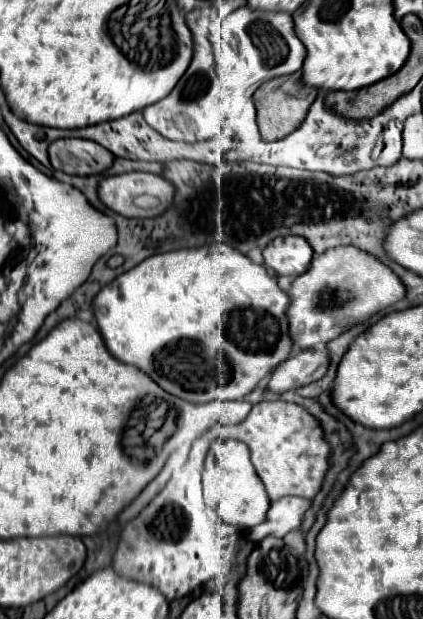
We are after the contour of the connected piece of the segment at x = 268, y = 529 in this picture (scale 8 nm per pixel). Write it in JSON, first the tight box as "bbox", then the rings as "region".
{"bbox":[248,497,312,543],"region":[[[282,497],[280,501],[274,501],[268,511],[268,519],[262,525],[256,525],[250,529],[248,537],[258,543],[266,535],[284,537],[292,529],[298,529],[302,525],[304,513],[310,509],[312,501],[304,497]]]}

